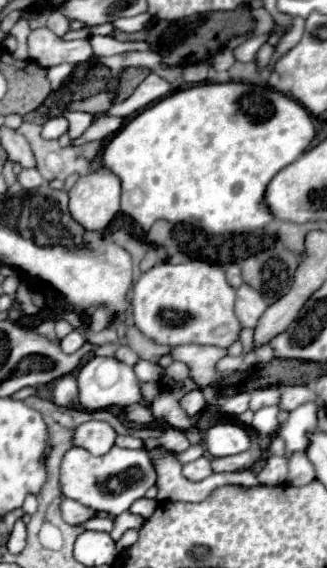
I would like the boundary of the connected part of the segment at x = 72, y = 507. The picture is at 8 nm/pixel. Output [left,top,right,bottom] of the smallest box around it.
[59,499,95,525]

